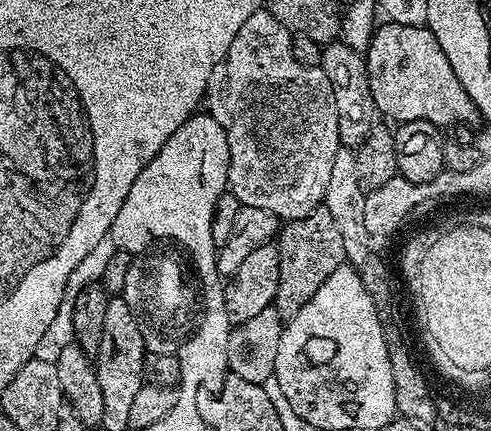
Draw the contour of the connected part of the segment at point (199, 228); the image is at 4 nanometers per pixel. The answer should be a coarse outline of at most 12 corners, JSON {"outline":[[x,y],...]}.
{"outline":[[186,119],[131,183],[111,236],[141,255],[174,237],[225,301],[215,203],[227,135]]}

